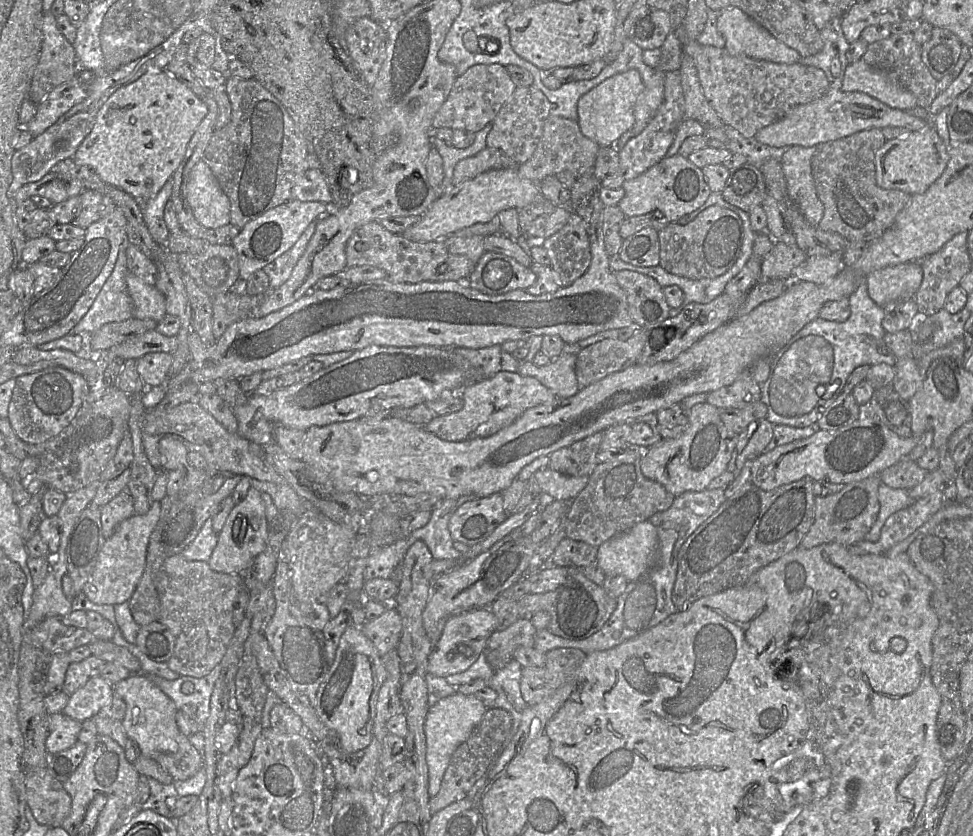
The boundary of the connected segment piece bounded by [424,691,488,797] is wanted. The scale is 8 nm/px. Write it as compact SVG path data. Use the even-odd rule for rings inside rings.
M455 692L429 707L424 733L426 738L426 763L428 768L428 794L435 796L440 789L444 773L457 747L466 741L488 709L474 695Z

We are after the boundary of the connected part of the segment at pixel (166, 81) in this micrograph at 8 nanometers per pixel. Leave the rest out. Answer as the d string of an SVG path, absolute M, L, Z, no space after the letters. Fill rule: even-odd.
M166 70L145 73L108 98L72 160L92 168L104 183L145 201L171 179L207 112L205 101Z

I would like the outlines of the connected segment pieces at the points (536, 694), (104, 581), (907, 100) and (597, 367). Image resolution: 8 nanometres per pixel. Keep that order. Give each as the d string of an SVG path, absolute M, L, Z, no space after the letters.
M559 648L545 653L542 667L522 668L520 689L528 706L549 698L567 683L582 664L586 654L578 649Z
M154 501L146 514L123 520L107 538L82 590L90 601L99 605L128 602L145 570L150 536L160 520L161 508L161 501Z
M862 59L848 65L840 89L865 93L895 109L917 107L917 100L911 92L891 82L883 72L872 68Z
M640 329L627 340L607 338L582 348L576 359L580 390L637 363L646 339L646 330Z

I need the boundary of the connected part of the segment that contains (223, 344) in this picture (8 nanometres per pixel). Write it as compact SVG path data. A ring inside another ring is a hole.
M600 200L594 206L594 208L593 208L591 219L590 219L589 225L588 225L588 234L589 234L589 238L590 238L591 254L592 254L591 264L590 264L589 268L587 269L587 271L581 277L579 277L578 279L576 279L569 286L561 286L559 289L557 289L554 292L544 293L544 294L540 294L540 295L532 295L532 294L529 294L526 290L522 290L522 289L516 289L516 290L513 290L513 291L510 291L510 292L507 292L507 293L504 293L504 294L500 294L500 295L490 295L490 294L486 294L486 293L480 292L480 291L478 291L478 290L476 290L474 288L469 287L464 281L449 280L449 281L422 281L422 282L418 282L418 283L403 283L403 282L399 283L399 282L394 282L394 281L390 280L388 278L377 279L377 280L373 280L373 281L369 281L369 282L364 282L364 283L358 283L358 284L352 284L351 282L348 282L348 281L341 281L340 285L336 286L333 289L329 289L329 290L312 289L312 291L310 291L306 295L302 296L301 298L299 298L298 300L296 300L292 304L290 304L290 305L288 305L288 306L286 306L286 307L284 307L284 308L282 308L282 309L280 309L278 311L272 312L272 313L270 313L270 314L268 314L268 315L266 315L264 317L260 317L260 318L246 318L246 319L243 319L243 320L240 320L240 321L237 321L237 322L231 324L226 329L226 331L222 334L222 336L220 336L212 346L207 346L206 344L204 344L202 342L202 340L200 339L199 335L196 334L193 330L191 330L191 324L190 324L190 333L189 333L189 337L188 337L188 346L189 346L189 351L190 351L190 360L189 360L189 362L184 366L184 368L180 371L179 374L177 374L177 375L175 375L173 377L168 378L167 381L166 381L166 383L165 383L165 385L146 387L145 390L143 391L143 393L140 394L139 400L141 401L142 405L144 406L144 408L146 410L151 410L152 408L154 408L162 400L162 398L164 397L164 395L165 395L165 393L166 393L167 390L169 390L170 388L179 387L179 386L181 386L182 384L184 384L184 383L186 383L188 381L193 381L193 382L195 382L197 384L201 384L201 383L203 383L204 381L207 381L207 380L210 380L210 381L213 382L216 378L236 379L236 380L238 380L238 379L240 379L240 378L242 378L244 376L251 375L251 374L253 374L255 372L263 372L264 370L268 370L268 369L271 369L271 368L275 368L275 367L278 367L278 366L281 366L281 365L293 362L293 361L298 360L300 358L303 358L305 356L315 355L315 354L328 354L328 353L339 352L339 351L355 351L355 350L363 349L363 348L365 348L365 347L367 347L369 345L397 346L397 347L413 347L413 346L428 345L428 346L434 346L434 347L440 347L440 348L469 348L469 349L479 349L479 348L485 348L485 347L490 347L490 346L494 346L494 345L501 345L501 344L505 343L506 341L510 341L510 340L525 340L525 341L527 341L530 337L537 336L537 335L541 335L541 336L544 336L544 335L556 335L556 336L561 337L562 340L565 343L573 344L573 343L578 343L579 341L581 341L581 340L583 340L583 339L585 339L585 338L587 338L589 336L595 335L598 332L601 332L601 331L604 331L604 330L620 329L620 328L624 328L624 327L630 326L633 323L633 320L632 320L632 318L629 315L627 297L626 297L625 292L619 286L619 284L617 282L617 279L615 277L615 272L613 272L611 270L611 268L610 268L610 264L609 264L610 255L607 253L606 248L605 248L605 244L604 244L603 213L602 213L603 212L603 207L604 207L604 205L602 204L602 202Z

